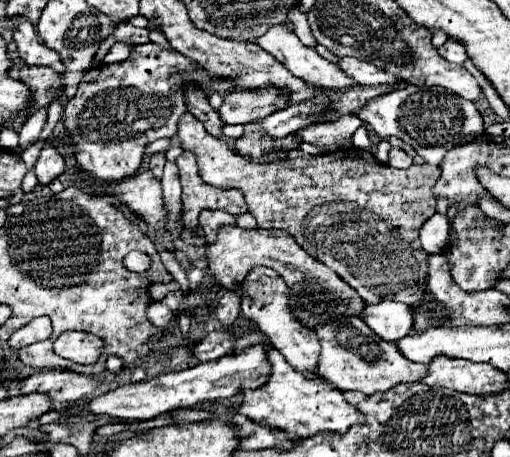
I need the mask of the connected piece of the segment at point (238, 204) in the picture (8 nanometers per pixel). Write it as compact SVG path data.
M188 152L188 170L180 170L182 180L182 226L192 234L198 232L198 216L202 210L224 210L232 216L246 214L246 202L238 190L222 190L208 186L198 176L196 156Z

